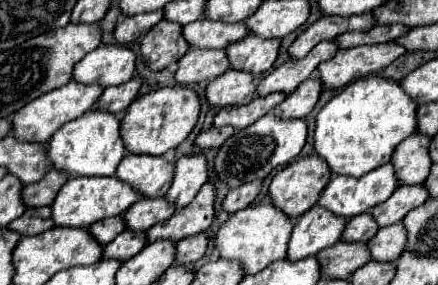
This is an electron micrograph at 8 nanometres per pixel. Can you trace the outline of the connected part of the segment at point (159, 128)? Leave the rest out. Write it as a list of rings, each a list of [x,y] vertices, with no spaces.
[[[164,87],[150,91],[130,103],[126,115],[120,119],[120,137],[126,153],[134,155],[164,155],[168,149],[176,149],[196,125],[200,113],[200,99],[186,87]]]

